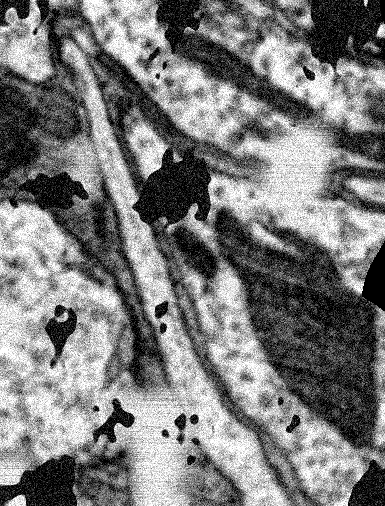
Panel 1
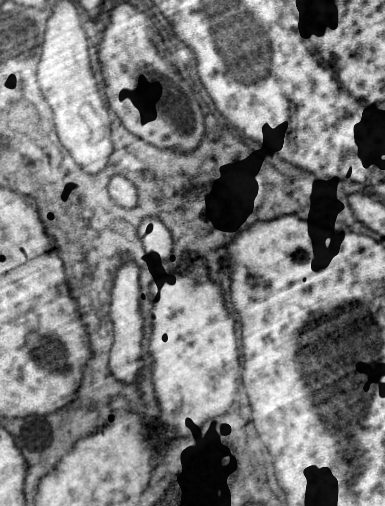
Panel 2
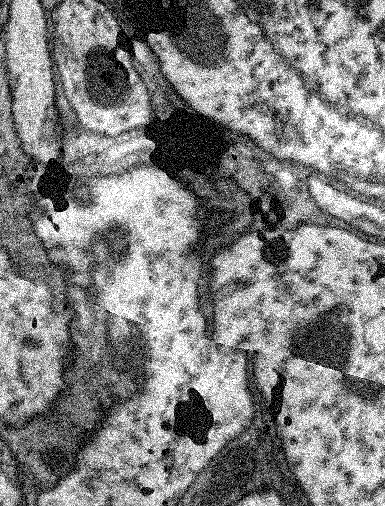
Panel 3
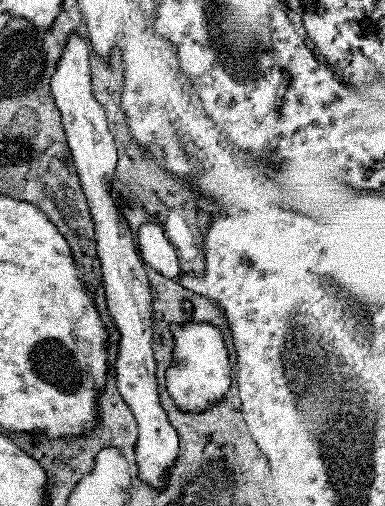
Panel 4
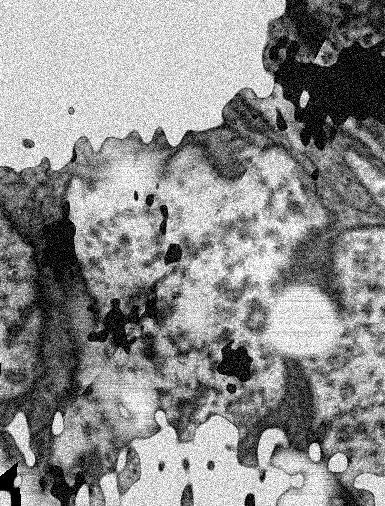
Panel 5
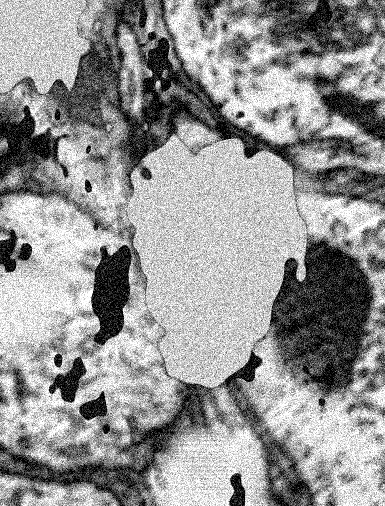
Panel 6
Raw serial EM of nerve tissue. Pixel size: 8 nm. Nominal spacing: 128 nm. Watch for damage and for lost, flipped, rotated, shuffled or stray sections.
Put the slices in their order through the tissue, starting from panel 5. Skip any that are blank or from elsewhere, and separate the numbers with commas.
5, 3, 2, 4, 1, 6

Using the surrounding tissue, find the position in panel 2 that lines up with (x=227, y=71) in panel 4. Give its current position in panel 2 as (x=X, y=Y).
(x=239, y=83)

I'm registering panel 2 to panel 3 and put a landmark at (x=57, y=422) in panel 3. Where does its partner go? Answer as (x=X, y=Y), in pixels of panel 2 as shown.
(x=41, y=403)

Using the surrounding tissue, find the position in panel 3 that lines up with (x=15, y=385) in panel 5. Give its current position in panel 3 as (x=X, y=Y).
(x=13, y=386)

